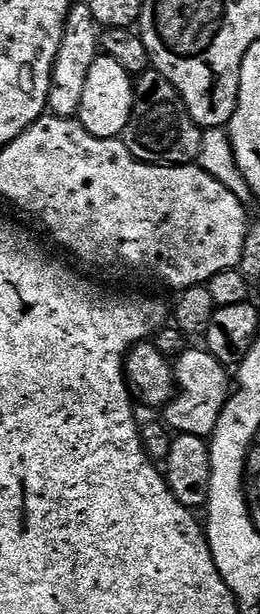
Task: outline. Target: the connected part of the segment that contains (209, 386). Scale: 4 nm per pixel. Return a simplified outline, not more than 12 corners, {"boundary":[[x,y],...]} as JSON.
{"boundary":[[205,348],[174,359],[175,397],[161,418],[210,439],[233,378]]}

